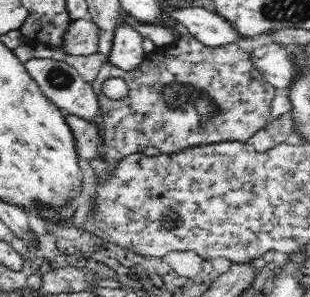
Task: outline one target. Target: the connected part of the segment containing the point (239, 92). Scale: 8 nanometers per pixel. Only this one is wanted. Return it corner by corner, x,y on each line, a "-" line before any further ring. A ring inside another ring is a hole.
184,32
177,41
157,46
144,56
145,59
131,71
115,67
108,61
101,67
97,79
91,83
97,94
100,111
101,144
98,145
98,162
101,165
121,162
128,155
143,152
145,147
157,147
161,154
174,154
188,147
223,141
247,142
256,131
270,123
271,100
278,90
263,79
261,72
253,66
249,52
241,50
236,43
219,47
206,46
-
111,77
121,77
126,81
128,92
123,99
105,97
101,91
101,85

